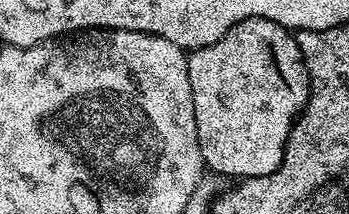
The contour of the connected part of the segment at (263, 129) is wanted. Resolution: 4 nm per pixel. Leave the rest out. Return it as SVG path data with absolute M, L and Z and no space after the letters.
M252 17L232 25L232 29L228 29L224 37L220 37L220 41L207 47L195 47L189 52L188 81L192 85L192 109L196 109L196 137L200 141L202 162L211 172L225 177L238 175L234 177L243 180L264 177L282 164L290 130L293 129L298 116L302 114L302 108L306 106L306 101L310 96L310 78L306 72L306 62L302 59L297 38L292 34L291 28L281 27L276 21L268 21L264 17Z

